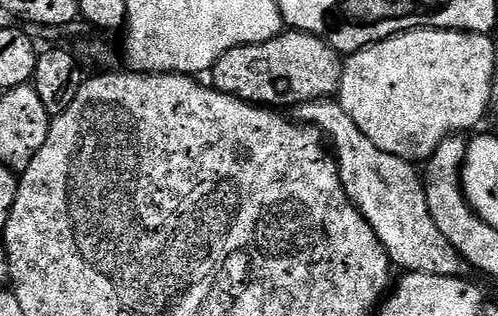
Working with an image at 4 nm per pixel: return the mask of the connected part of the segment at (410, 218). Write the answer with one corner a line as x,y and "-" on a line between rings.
333,98
328,100
316,100
299,104
295,109
295,116
300,123
316,126
321,129
331,145
331,151
337,161
337,169
341,175
341,181
345,187
345,193
351,198
351,202
361,211
363,218
375,230
379,242
387,250
390,261
397,264
405,272
422,272
423,274
435,274
436,276
459,276
466,271
467,265
450,242
443,238
443,233
435,226
431,218
431,211
427,208
427,194
423,176
410,161
403,158
395,158
395,154
387,154
387,150
379,150
355,122
351,122
351,114
343,110
343,106

